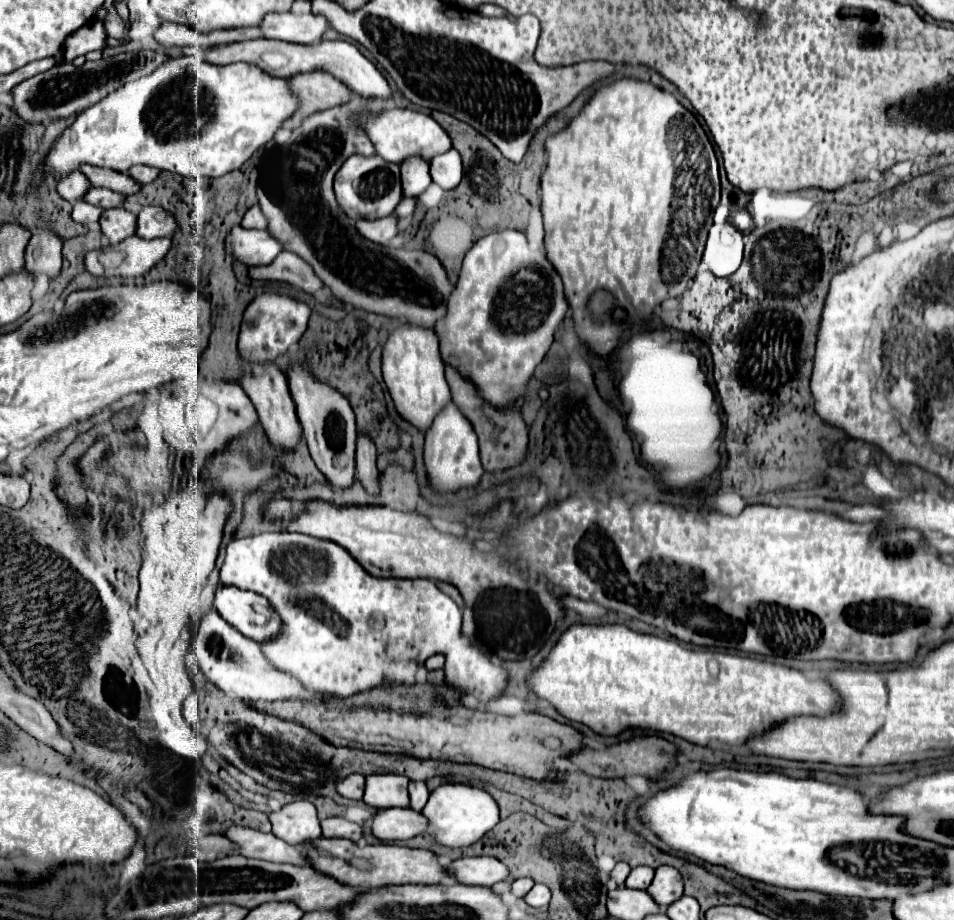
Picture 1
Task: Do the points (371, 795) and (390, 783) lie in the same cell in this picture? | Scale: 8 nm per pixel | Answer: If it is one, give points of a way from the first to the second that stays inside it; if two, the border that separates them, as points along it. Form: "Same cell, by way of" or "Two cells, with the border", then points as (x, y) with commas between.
Same cell, by way of (379, 783)

